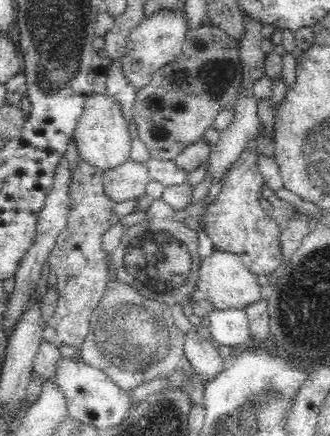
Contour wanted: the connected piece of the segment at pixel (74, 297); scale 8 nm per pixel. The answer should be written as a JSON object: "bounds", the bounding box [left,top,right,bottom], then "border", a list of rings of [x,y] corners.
{"bounds":[43,157,121,349],"border":[[[78,157],[72,169],[67,224],[48,258],[52,272],[57,275],[59,299],[45,326],[43,340],[57,347],[66,344],[80,349],[89,331],[91,314],[98,308],[111,280],[110,256],[102,247],[102,238],[110,226],[120,223],[121,218],[113,209],[117,202],[106,195],[103,170],[90,166],[82,157]]]}

